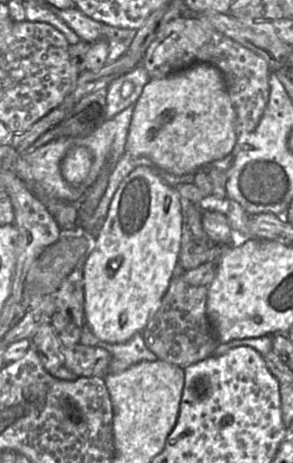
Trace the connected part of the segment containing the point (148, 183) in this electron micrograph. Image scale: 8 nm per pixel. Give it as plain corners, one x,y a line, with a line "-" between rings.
146,166
136,167
118,186
108,209
104,225
96,237
94,249
87,255
83,266
86,325
102,341
123,343
134,334
141,333
165,295
171,278
178,269
178,258
182,244
183,215
178,191
161,180

